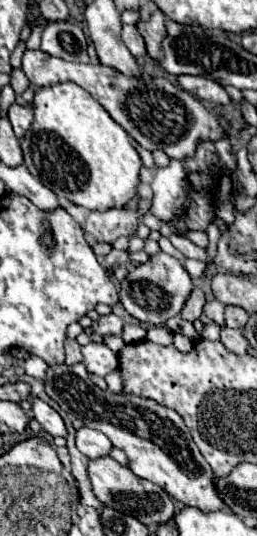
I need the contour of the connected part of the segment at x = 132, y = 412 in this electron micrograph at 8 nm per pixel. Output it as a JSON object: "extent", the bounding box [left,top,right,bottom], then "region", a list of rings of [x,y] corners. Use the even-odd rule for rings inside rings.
{"extent":[45,363,225,511],"region":[[[83,363],[71,367],[49,367],[45,375],[45,391],[63,411],[77,415],[83,419],[85,427],[105,433],[117,449],[123,449],[129,455],[131,471],[137,477],[159,485],[187,507],[197,507],[201,511],[225,509],[225,503],[221,503],[215,489],[215,475],[193,443],[193,437],[177,411],[161,407],[157,401],[139,395],[115,395],[111,391],[101,391],[87,377]]]}

